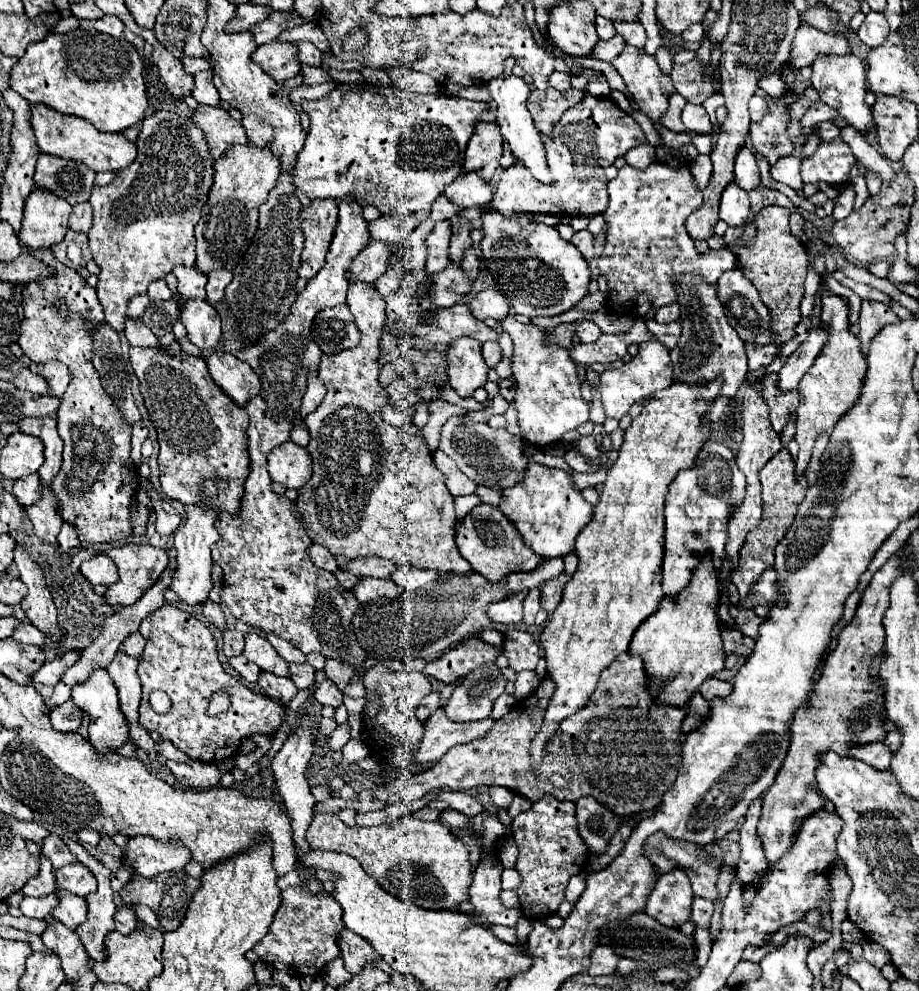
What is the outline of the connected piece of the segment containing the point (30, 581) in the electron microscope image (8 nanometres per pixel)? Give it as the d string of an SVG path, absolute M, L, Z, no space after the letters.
M16 545L14 563L18 565L20 581L28 587L28 595L20 603L28 621L42 633L54 637L54 641L58 643L64 633L56 621L56 607L52 601L52 593L42 577L40 567L30 559L30 555L22 549L22 545Z

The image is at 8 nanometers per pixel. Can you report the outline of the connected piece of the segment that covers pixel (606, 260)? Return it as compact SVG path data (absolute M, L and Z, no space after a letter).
M654 161L646 169L634 169L630 165L624 165L614 179L608 181L608 193L610 193L610 205L604 211L606 219L606 245L604 253L598 259L598 269L602 275L608 279L608 297L610 297L610 309L622 311L632 305L632 301L640 293L650 293L654 309L676 301L676 291L674 291L674 281L684 275L684 273L694 273L702 275L708 283L716 283L718 277L728 271L736 269L736 257L730 249L722 247L718 251L708 249L706 253L698 253L694 247L694 241L690 239L684 221L690 213L694 213L702 205L702 191L696 185L696 179L692 175L690 167L680 167L672 169L665 163Z

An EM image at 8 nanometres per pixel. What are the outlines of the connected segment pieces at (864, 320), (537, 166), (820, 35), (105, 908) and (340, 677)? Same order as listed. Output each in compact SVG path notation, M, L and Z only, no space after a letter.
M862 301L858 325L860 325L860 341L862 341L862 351L866 353L866 347L870 345L870 339L884 327L884 323L896 323L898 317L886 303L878 301Z
M494 77L490 83L488 83L488 89L492 93L492 99L496 103L496 125L500 127L500 133L504 137L504 141L510 145L512 153L516 159L520 159L528 169L530 173L540 181L540 183L552 183L552 175L548 171L548 165L546 165L546 151L544 151L544 143L542 143L542 135L540 131L534 127L532 119L530 119L530 111L526 109L526 99L530 95L530 87L528 83L522 79L522 77L506 77L506 79L500 79L500 77Z
M800 27L790 49L790 61L796 69L812 65L818 55L848 55L852 47L846 37L824 33L814 27Z
M62 837L62 839L66 839L66 843L70 843L70 851L74 851L74 855L78 855L78 861L82 865L86 865L94 873L94 877L98 879L98 891L94 895L88 895L86 897L86 903L88 903L88 919L82 925L76 927L76 933L80 935L80 941L86 947L86 953L90 955L90 959L104 961L106 959L106 945L104 945L104 941L106 941L106 935L114 931L114 919L112 919L112 915L116 913L116 905L112 901L112 887L110 887L110 875L112 873L110 873L108 867L104 867L100 861L96 861L82 845L78 845L76 841L72 841L68 837Z
M326 659L326 665L324 665L324 673L330 681L336 683L336 687L340 691L344 691L344 687L348 685L348 681L354 677L354 669L348 665L348 663L342 663L342 661L334 661L334 659Z

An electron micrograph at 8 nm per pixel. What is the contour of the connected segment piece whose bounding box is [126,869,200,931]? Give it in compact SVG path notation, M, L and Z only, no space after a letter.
M184 869L166 871L156 877L150 877L150 879L146 879L142 875L132 875L132 899L126 899L126 905L134 905L134 903L148 905L156 913L162 931L174 931L180 927L180 923L186 915L188 903L192 901L192 895L198 887L200 887L200 879L190 877Z

